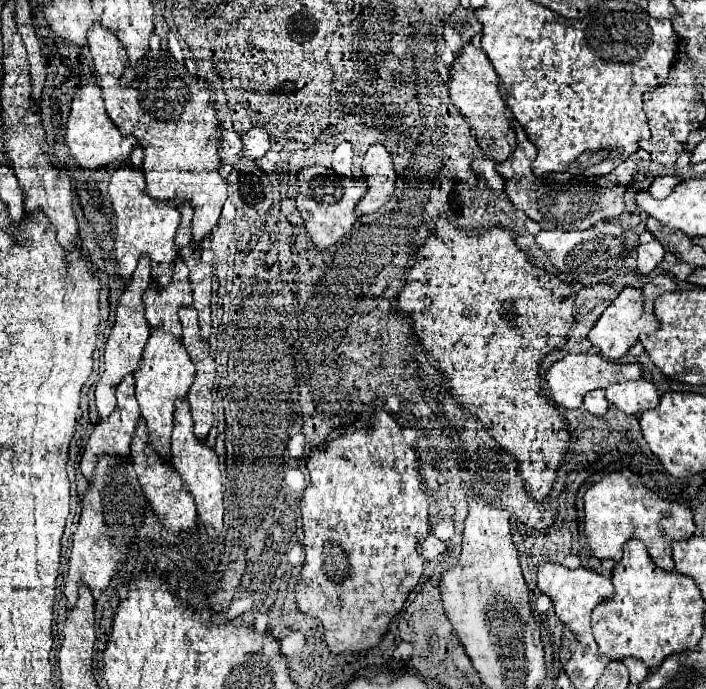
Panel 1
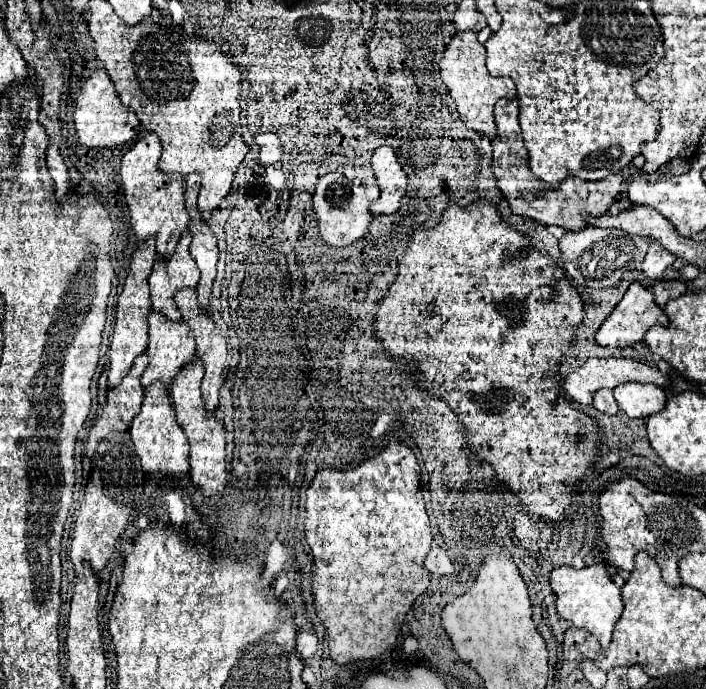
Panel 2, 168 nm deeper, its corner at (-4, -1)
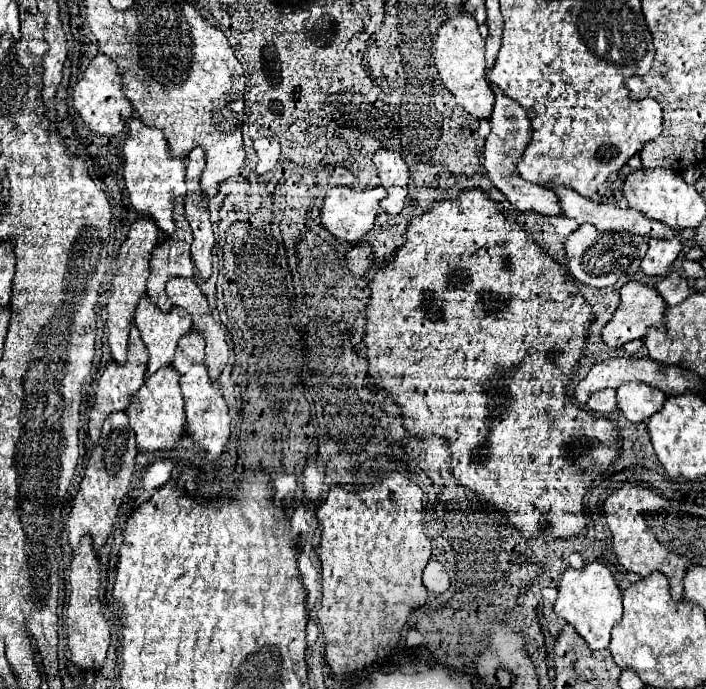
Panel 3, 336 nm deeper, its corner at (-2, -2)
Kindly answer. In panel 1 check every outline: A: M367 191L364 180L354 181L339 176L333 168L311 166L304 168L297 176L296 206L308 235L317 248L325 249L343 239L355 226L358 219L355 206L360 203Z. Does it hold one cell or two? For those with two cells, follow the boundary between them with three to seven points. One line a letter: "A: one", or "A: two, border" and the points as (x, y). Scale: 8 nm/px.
A: one

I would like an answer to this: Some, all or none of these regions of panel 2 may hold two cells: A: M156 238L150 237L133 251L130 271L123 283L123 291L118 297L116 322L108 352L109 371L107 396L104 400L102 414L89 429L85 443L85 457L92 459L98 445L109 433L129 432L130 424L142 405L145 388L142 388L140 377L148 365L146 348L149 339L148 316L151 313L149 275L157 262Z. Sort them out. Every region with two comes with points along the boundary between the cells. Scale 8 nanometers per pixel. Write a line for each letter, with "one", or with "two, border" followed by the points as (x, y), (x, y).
A: two, border (144, 354), (140, 354), (132, 362), (129, 371), (121, 380), (115, 386), (109, 388)

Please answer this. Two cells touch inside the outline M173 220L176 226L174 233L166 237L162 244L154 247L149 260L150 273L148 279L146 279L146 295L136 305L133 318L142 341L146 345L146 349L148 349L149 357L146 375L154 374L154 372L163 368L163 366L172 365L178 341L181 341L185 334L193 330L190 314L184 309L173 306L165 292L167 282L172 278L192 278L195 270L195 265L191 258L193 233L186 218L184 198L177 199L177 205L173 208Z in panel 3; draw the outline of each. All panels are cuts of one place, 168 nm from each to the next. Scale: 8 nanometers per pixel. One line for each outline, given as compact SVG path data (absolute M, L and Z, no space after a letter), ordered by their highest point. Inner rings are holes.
M184 198L177 199L177 205L173 208L173 220L176 230L170 236L166 237L162 244L154 247L154 251L149 260L150 273L148 279L146 279L146 295L149 296L157 308L160 308L164 312L169 312L173 307L172 302L168 299L165 292L167 282L174 277L192 278L195 270L195 265L191 258L193 233L186 218Z
M144 295L138 302L138 305L136 305L133 321L136 323L146 349L148 349L149 357L146 375L154 374L163 366L172 365L178 341L181 341L185 334L193 330L190 314L186 310L173 306L169 312L164 312L157 308L147 295Z

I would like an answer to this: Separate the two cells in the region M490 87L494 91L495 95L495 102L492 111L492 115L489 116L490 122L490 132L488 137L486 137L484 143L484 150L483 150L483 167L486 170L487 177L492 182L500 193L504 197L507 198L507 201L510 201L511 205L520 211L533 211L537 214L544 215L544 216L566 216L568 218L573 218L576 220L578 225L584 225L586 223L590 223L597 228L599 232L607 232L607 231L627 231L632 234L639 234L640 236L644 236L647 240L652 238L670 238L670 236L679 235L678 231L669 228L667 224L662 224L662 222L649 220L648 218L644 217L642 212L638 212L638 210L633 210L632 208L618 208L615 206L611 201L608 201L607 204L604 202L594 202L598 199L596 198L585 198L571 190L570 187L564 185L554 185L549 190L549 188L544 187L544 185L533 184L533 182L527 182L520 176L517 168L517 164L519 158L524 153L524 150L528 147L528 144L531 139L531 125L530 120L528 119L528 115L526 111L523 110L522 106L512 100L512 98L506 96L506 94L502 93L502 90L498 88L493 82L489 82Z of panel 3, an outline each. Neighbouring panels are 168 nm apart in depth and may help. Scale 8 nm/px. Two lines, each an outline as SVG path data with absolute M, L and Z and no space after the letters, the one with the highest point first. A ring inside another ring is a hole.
M489 82L494 91L495 102L492 115L489 116L490 132L486 137L483 150L483 167L487 177L500 193L520 211L533 211L544 216L561 216L560 201L549 188L544 185L527 182L520 176L517 168L519 158L528 147L531 139L531 125L526 111L512 98L502 93L493 82Z
M554 185L551 190L554 191L560 201L561 216L573 218L578 225L590 223L590 225L596 227L599 232L627 231L632 234L644 236L647 240L652 238L670 238L670 236L679 235L678 231L669 228L667 224L645 218L644 214L638 212L638 210L633 210L629 207L618 208L618 206L615 206L611 201L608 201L607 204L604 204L604 202L594 202L598 199L585 198L578 194L578 192L571 190L570 187L564 185Z

